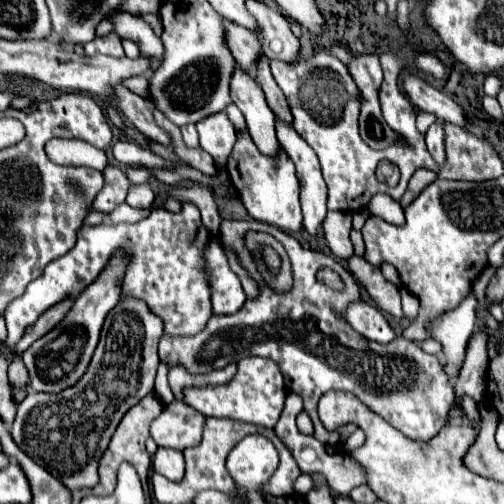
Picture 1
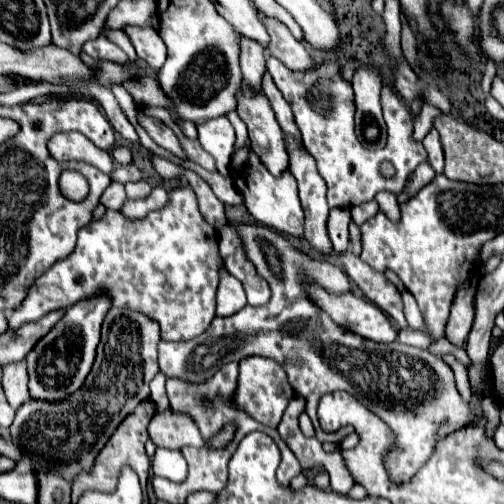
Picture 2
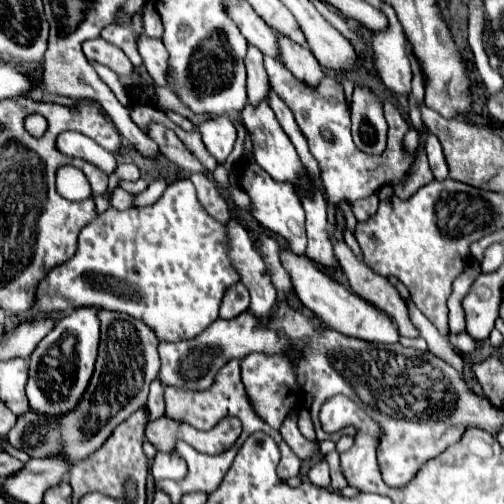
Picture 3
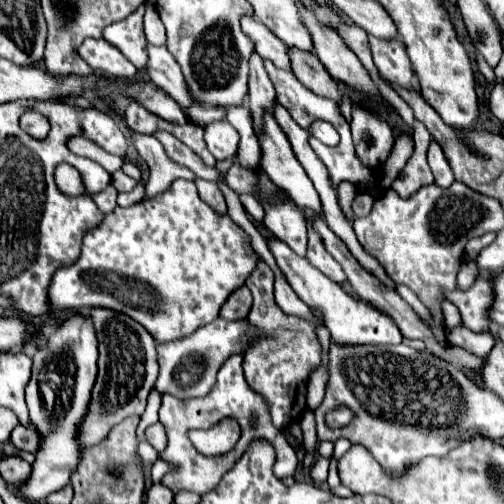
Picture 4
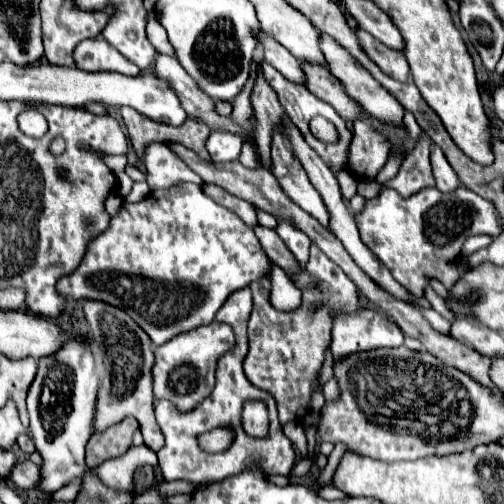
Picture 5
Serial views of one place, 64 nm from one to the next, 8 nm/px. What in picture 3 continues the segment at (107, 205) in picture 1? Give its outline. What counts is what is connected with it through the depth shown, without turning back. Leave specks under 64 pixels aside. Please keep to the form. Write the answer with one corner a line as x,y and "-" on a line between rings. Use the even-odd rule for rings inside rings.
116,188
116,190
112,192
112,206
114,206
116,210
126,210
126,208
130,208
130,206
132,206
132,200
134,200
134,196
128,194
128,192
124,192
122,188

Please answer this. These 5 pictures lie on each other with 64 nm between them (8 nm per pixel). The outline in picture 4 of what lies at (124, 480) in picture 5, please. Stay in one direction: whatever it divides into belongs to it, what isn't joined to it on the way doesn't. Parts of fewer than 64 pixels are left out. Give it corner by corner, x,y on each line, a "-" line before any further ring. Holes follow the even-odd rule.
142,440
138,444
138,456
144,466
150,466
158,459
159,453
146,440

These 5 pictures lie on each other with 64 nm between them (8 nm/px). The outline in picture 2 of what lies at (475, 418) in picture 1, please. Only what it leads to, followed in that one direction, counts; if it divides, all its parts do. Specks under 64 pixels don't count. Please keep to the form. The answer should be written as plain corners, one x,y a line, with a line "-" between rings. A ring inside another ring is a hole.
444,354
442,358
444,358
444,362
448,362
448,364
452,366
454,376
456,376
456,386
458,386
458,390
462,392
462,398
464,398
464,400
470,400
470,398
472,398
472,392
470,392
472,388
470,388
470,382
468,382
466,366
464,366
462,362
458,362
452,354

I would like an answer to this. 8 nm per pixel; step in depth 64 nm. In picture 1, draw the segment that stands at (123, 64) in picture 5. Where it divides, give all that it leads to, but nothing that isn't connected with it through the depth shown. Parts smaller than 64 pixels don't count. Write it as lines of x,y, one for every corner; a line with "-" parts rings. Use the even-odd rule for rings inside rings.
116,32
102,36
102,38
94,38
92,42
84,44
84,50
86,50
86,56
94,56
94,54
106,54
106,56
114,56
114,58
124,56
120,36
116,36

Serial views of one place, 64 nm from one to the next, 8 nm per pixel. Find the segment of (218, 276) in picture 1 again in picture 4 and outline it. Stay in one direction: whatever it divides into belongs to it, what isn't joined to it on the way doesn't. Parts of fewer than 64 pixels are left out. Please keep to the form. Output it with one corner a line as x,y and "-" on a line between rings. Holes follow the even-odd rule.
244,286
244,288
238,288
236,292
232,292
232,296
224,302
224,308
220,310
220,316
224,320
246,320
248,312
250,312
250,306
252,306
252,294

